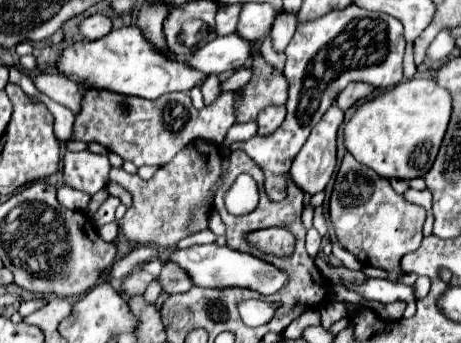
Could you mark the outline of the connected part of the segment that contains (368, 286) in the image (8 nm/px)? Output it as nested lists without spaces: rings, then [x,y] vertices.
[[[365,278],[363,282],[345,282],[339,280],[341,286],[345,286],[351,292],[357,292],[363,300],[371,302],[395,302],[395,300],[405,300],[407,310],[404,311],[403,318],[410,318],[416,312],[415,288],[407,284],[391,284],[389,280],[375,280],[375,278]]]

